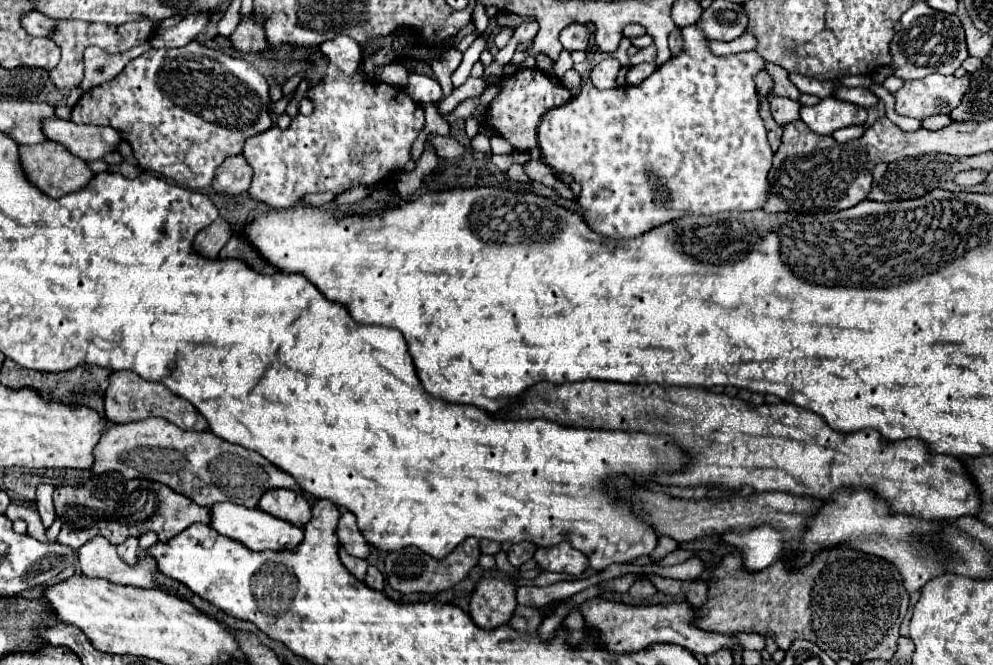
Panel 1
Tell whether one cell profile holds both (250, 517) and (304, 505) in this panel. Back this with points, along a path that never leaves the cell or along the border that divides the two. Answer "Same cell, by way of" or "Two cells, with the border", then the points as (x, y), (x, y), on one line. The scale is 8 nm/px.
Two cells, with the border (258, 507), (260, 510), (276, 518), (291, 522), (294, 526), (303, 527)

